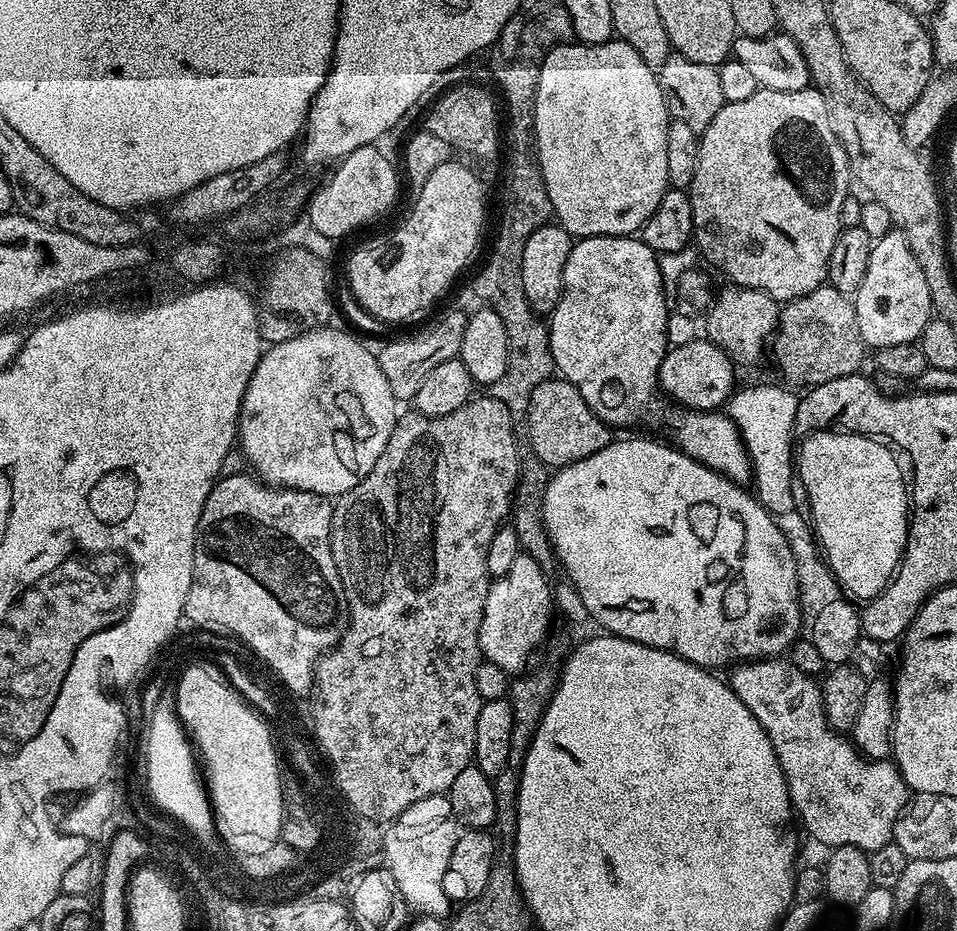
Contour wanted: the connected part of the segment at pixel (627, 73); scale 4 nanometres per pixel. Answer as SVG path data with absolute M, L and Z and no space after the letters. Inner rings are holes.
M613 38L601 44L569 42L548 49L536 87L534 155L560 227L574 238L639 233L670 187L666 166L669 123L657 73L638 58L634 46Z

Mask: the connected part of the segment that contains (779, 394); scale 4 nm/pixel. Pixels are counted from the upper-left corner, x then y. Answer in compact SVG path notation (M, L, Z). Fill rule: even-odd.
M752 384L732 393L726 405L726 414L738 426L742 442L752 463L754 495L767 512L783 518L798 508L792 493L794 487L794 442L796 415L800 401L791 387L780 384Z

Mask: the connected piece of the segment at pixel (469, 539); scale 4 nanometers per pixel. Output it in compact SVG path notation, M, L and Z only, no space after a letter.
M495 395L479 396L454 410L454 414L442 418L430 418L415 410L409 411L409 416L401 415L390 434L390 442L386 442L386 450L382 450L378 462L374 462L374 470L370 470L354 490L339 497L332 510L332 553L348 599L350 623L340 643L321 664L320 734L325 747L332 752L335 768L346 768L334 770L335 774L340 774L337 786L343 803L362 818L377 822L397 820L407 808L414 806L414 802L422 802L422 798L445 795L454 778L458 778L474 760L474 734L482 703L476 681L478 666L482 663L480 627L490 583L486 550L490 550L490 540L496 531L509 519L522 467L522 455L516 449L516 428L512 425L513 409L506 407Z

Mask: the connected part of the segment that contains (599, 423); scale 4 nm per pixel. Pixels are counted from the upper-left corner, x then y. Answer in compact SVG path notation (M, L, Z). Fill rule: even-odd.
M563 378L542 382L534 394L530 394L526 415L531 455L552 470L565 468L582 458L590 458L590 454L598 454L598 450L602 450L614 439L610 425L598 418L598 414L586 406L586 398L582 398L577 388Z

